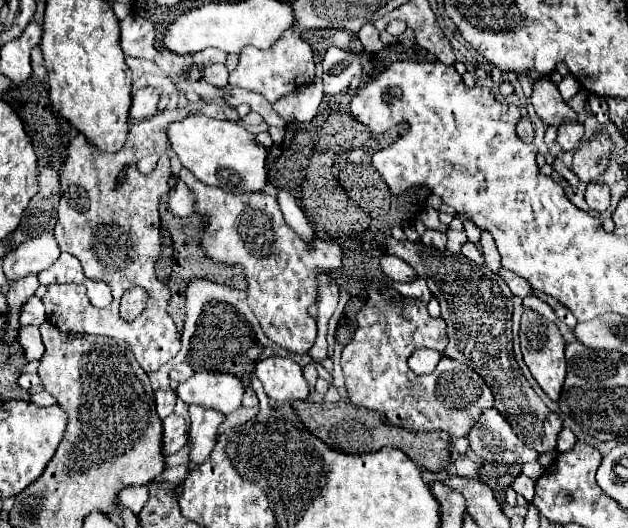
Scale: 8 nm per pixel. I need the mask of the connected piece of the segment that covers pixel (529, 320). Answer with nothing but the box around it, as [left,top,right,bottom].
[519,309,565,401]

